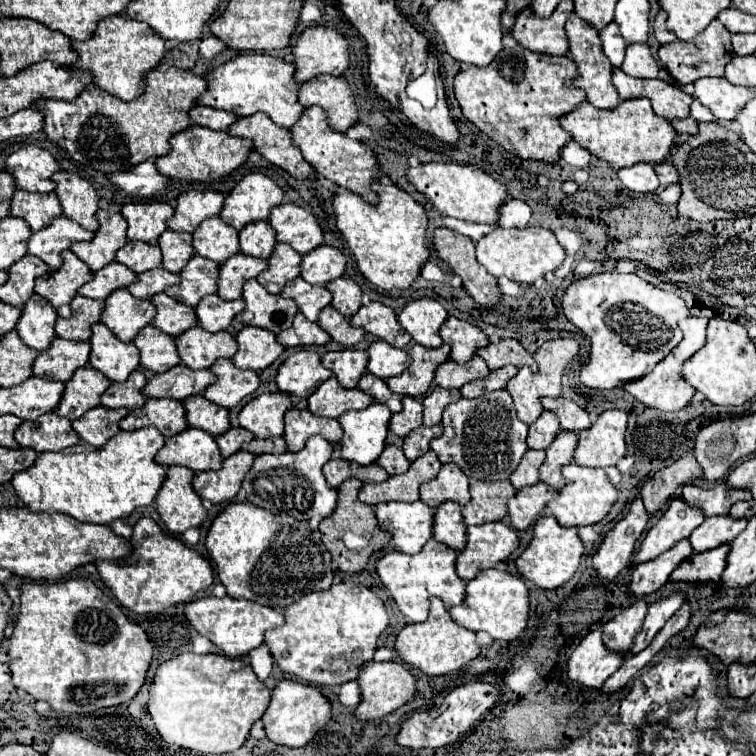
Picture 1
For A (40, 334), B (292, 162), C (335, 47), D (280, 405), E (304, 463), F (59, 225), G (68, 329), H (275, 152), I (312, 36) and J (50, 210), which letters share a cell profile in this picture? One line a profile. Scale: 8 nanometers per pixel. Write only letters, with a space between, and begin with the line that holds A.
A
B H
C I
D
E
F
G
J

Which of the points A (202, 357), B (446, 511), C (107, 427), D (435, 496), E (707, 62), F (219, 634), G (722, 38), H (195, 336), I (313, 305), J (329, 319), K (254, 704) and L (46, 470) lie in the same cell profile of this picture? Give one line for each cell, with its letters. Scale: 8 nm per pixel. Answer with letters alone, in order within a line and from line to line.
A H
B
C
D
E G
F
I
J
K
L

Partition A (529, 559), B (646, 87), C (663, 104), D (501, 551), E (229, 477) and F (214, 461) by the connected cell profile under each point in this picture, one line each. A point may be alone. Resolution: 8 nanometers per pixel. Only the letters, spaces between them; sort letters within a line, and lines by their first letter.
A
B C
D
E
F

